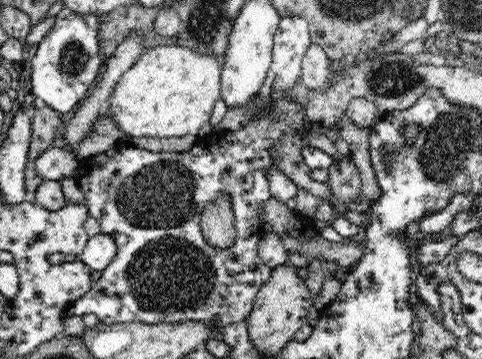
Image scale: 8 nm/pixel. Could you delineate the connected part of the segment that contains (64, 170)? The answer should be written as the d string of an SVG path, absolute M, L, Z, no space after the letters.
M51 147L43 150L35 160L35 169L43 180L60 181L75 177L79 159L67 148Z

